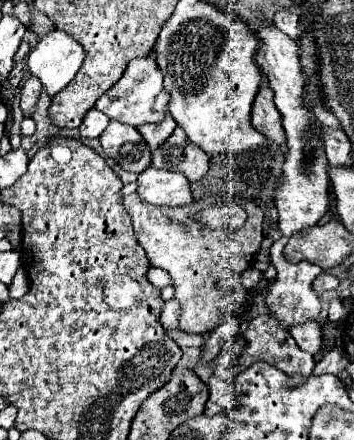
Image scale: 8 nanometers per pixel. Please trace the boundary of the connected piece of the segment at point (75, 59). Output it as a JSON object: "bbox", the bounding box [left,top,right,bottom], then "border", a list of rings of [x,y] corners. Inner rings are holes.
{"bbox":[27,30,85,96],"border":[[[53,30],[29,52],[27,66],[29,72],[41,80],[47,94],[55,96],[73,80],[83,58],[85,52],[81,44],[75,44],[69,34]]]}

